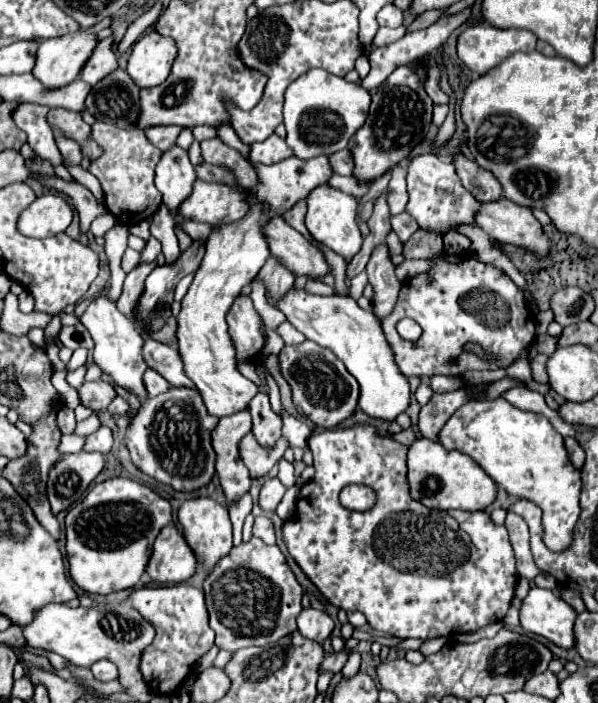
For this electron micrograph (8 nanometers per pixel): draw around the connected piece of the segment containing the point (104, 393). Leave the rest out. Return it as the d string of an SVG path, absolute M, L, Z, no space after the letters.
M97 380L97 382L85 382L81 388L79 388L79 398L81 398L81 404L93 412L101 412L105 410L111 400L117 396L115 388L103 380Z

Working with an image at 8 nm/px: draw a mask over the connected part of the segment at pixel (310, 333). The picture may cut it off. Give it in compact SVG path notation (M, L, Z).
M291 288L285 298L279 298L279 310L301 334L305 334L305 338L333 350L335 356L343 360L361 386L359 408L365 414L393 422L397 414L407 410L411 400L409 382L397 370L393 350L385 342L381 324L371 310L359 308L351 296L317 296L307 294L305 288Z

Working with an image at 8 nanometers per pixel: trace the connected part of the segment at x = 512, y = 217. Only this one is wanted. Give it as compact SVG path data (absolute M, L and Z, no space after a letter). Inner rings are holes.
M499 198L497 202L483 202L477 208L477 214L473 216L475 224L479 228L483 228L493 240L517 246L517 248L531 248L539 258L543 258L549 252L549 238L545 236L541 224L537 222L537 218L533 216L531 208L527 206L519 206L515 202L511 202L509 198Z

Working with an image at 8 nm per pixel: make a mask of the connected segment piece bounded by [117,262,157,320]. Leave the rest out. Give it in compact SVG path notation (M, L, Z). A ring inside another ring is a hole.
M141 262L139 266L135 266L123 282L123 292L117 300L117 308L127 316L127 318L135 318L135 304L143 292L143 282L149 276L149 272L157 266L157 262Z

